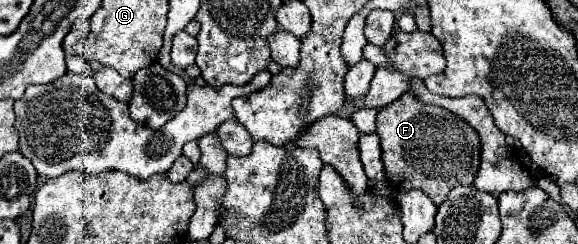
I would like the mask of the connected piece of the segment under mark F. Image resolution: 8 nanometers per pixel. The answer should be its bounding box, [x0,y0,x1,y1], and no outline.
[376,92,480,204]

